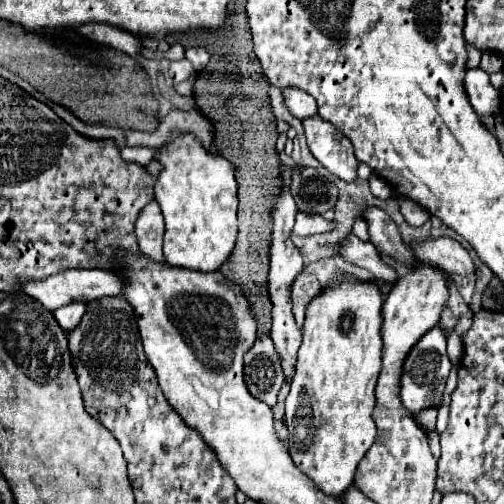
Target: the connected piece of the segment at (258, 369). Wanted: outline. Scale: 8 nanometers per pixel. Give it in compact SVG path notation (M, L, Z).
M268 334L256 338L254 346L244 356L244 378L248 392L266 402L268 406L276 404L276 396L284 384L284 374L280 358L274 350L274 342Z

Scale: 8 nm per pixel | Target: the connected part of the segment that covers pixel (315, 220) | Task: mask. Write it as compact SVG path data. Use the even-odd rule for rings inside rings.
M298 212L292 232L296 236L310 236L310 234L322 234L322 232L330 232L330 230L334 230L334 222L328 222L328 220L320 218L318 214Z

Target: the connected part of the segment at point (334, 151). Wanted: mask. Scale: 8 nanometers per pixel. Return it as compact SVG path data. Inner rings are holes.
M318 116L304 118L302 126L304 126L308 146L316 156L316 160L338 178L346 182L354 182L358 160L354 156L352 142L334 126L330 126L330 122Z

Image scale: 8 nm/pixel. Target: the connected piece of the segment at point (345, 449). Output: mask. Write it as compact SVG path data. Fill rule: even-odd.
M342 278L316 296L308 310L302 328L302 346L298 350L298 370L292 380L290 394L286 398L286 426L290 430L288 448L294 464L328 496L342 498L352 486L358 462L364 458L376 438L376 426L372 410L376 404L374 388L382 368L382 294L376 284L360 282L354 278ZM350 314L352 326L344 330L342 318Z

